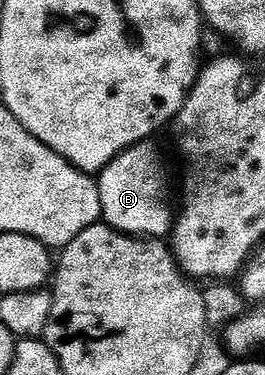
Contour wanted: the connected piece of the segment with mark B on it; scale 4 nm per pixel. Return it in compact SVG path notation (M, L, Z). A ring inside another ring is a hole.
M145 141L128 148L106 164L98 175L98 193L102 197L102 219L123 235L163 240L174 226L174 203L168 200L168 171L155 142Z

